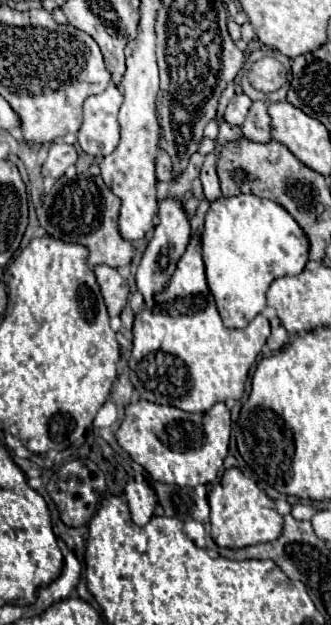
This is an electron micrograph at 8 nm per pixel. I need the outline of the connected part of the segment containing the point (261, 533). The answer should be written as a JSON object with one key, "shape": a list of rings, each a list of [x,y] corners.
{"shape":[[[235,467],[227,469],[220,479],[208,495],[213,541],[219,547],[241,549],[247,545],[279,539],[283,533],[283,517],[277,513],[275,503],[267,497],[267,493]]]}

